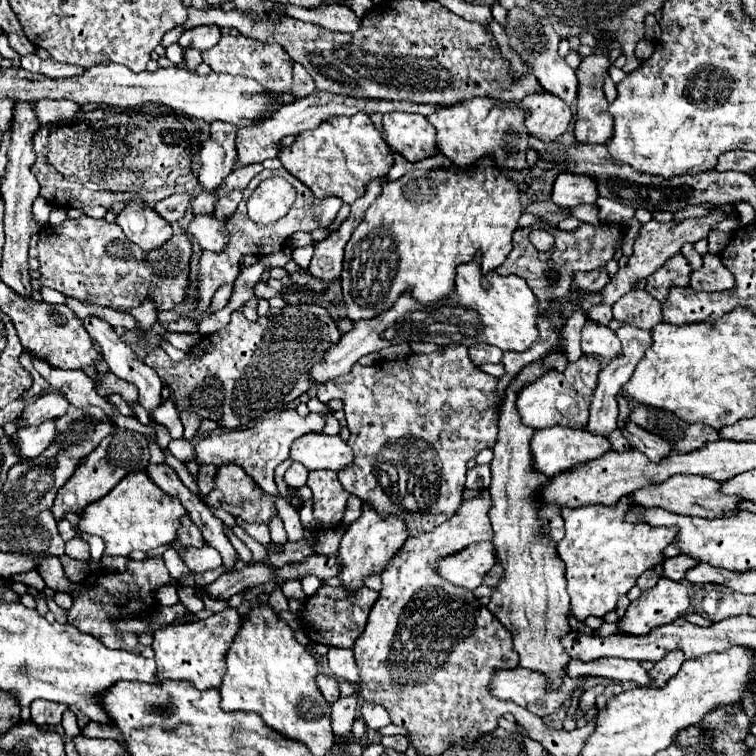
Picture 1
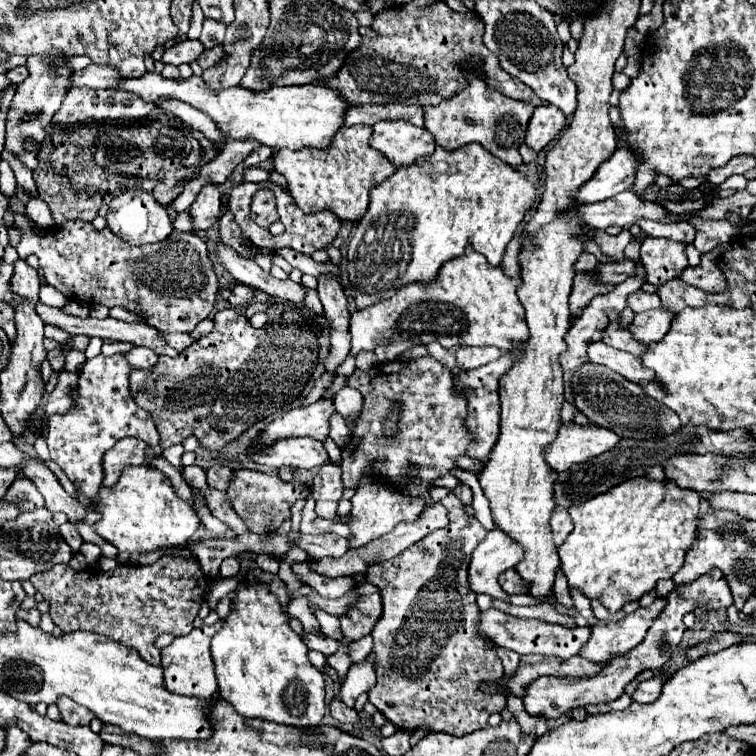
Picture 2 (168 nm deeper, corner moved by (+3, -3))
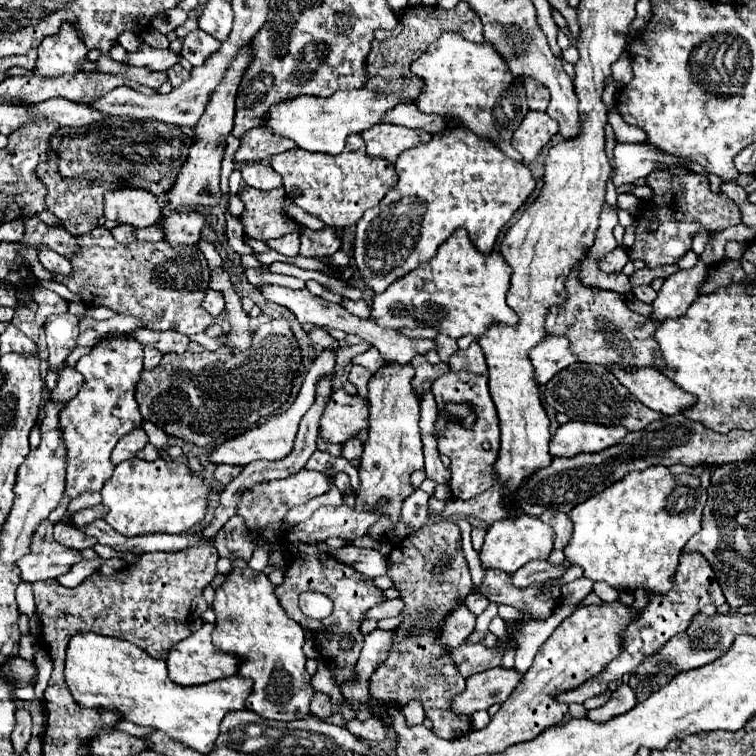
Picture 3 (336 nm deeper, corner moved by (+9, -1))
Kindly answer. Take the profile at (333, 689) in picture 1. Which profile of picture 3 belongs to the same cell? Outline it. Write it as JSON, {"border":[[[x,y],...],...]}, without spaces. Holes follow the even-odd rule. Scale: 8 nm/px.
{"border":[[[354,717],[354,719],[350,719],[346,723],[346,729],[350,733],[354,733],[356,737],[364,739],[364,741],[382,741],[384,735],[386,735],[384,723],[380,719],[376,719],[376,717],[370,717],[366,721],[360,721],[360,719]]]}

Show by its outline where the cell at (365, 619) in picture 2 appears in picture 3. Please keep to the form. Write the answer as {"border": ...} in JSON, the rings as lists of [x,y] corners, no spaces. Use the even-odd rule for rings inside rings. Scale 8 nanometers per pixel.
{"border":[[[386,599],[376,603],[372,609],[366,611],[366,619],[384,619],[384,617],[396,617],[402,609],[400,599]]]}

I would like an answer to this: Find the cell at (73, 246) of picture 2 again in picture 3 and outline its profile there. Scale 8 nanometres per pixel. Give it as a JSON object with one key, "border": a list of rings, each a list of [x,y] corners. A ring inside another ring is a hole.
{"border":[[[96,225],[92,231],[76,237],[78,247],[70,259],[72,271],[68,275],[50,273],[54,281],[64,283],[86,307],[104,305],[116,313],[138,317],[146,329],[172,329],[184,335],[204,331],[208,313],[202,307],[210,269],[198,245],[170,245],[168,241],[148,243],[134,241],[122,245],[114,239],[110,229]]]}

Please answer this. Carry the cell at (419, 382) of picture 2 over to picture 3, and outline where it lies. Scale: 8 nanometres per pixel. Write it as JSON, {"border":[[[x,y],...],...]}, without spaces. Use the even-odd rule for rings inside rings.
{"border":[[[416,355],[416,357],[410,361],[410,365],[412,365],[414,371],[416,371],[416,375],[414,375],[414,379],[412,379],[412,389],[414,389],[414,393],[416,393],[418,397],[422,397],[426,391],[430,391],[430,385],[434,383],[434,379],[438,379],[438,377],[442,375],[442,371],[440,371],[438,365],[428,363],[422,355]]]}

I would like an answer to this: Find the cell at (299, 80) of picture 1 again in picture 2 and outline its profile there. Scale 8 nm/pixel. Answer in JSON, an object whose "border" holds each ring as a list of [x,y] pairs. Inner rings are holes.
{"border":[[[144,73],[138,79],[124,79],[120,89],[140,95],[148,103],[158,103],[162,97],[174,97],[190,103],[198,111],[210,115],[218,129],[228,139],[256,139],[274,149],[326,149],[332,137],[344,123],[344,113],[352,107],[326,85],[302,85],[302,87],[272,87],[266,93],[254,93],[242,87],[230,87],[220,93],[212,93],[200,77],[192,79],[164,79],[158,73]]]}

